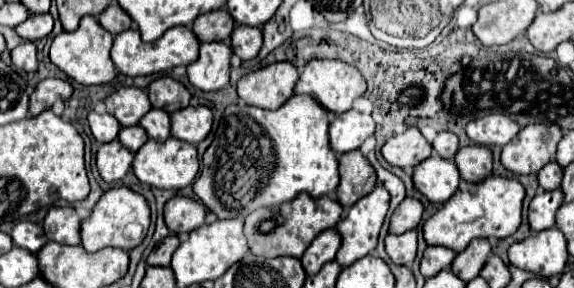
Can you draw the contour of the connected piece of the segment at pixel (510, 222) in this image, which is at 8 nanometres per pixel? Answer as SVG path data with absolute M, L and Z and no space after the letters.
M489 175L481 183L459 183L457 193L445 205L425 221L423 237L427 245L443 245L461 253L475 237L509 237L521 225L521 205L525 189L517 179Z

